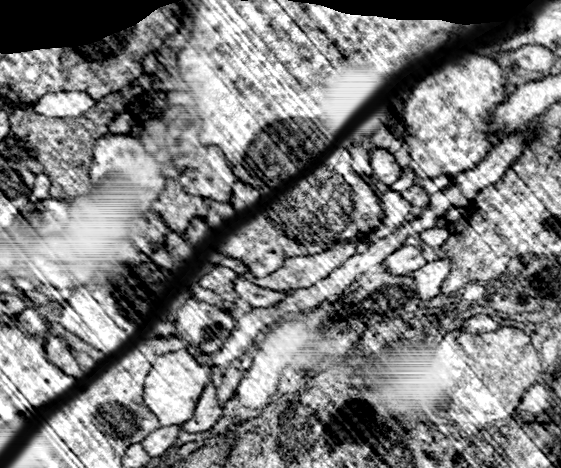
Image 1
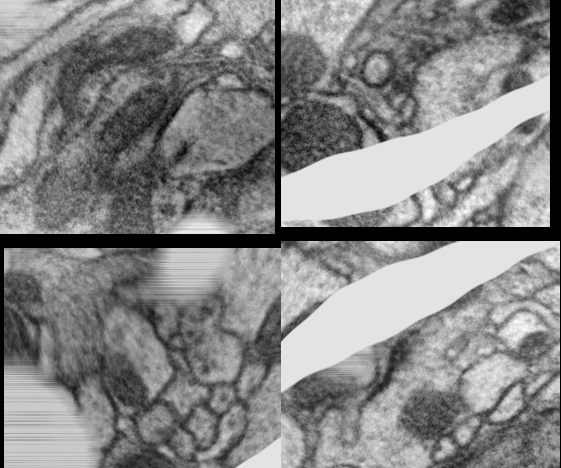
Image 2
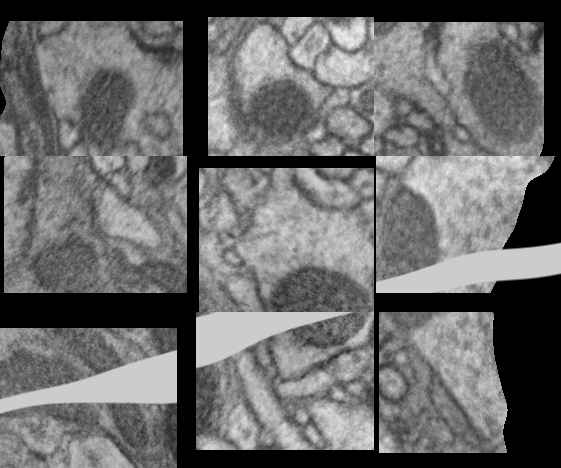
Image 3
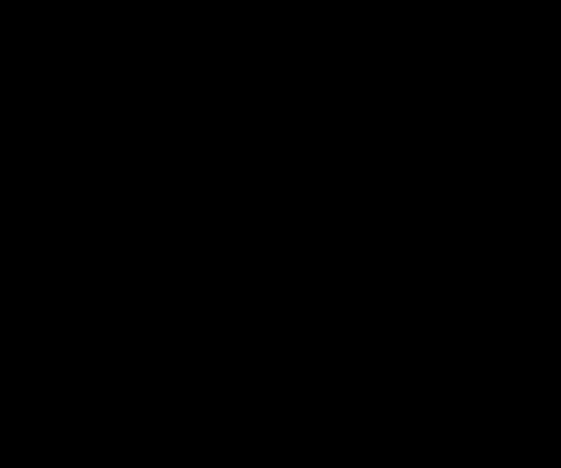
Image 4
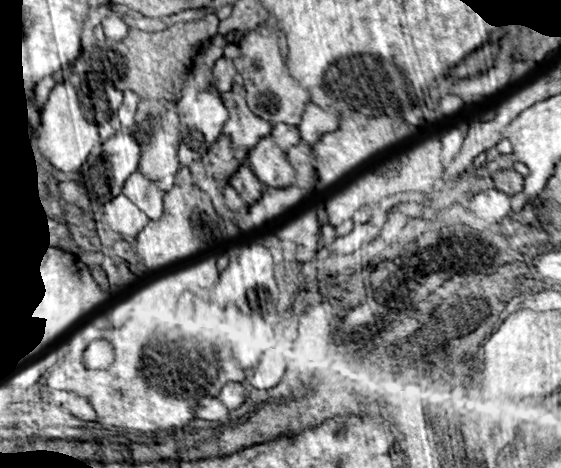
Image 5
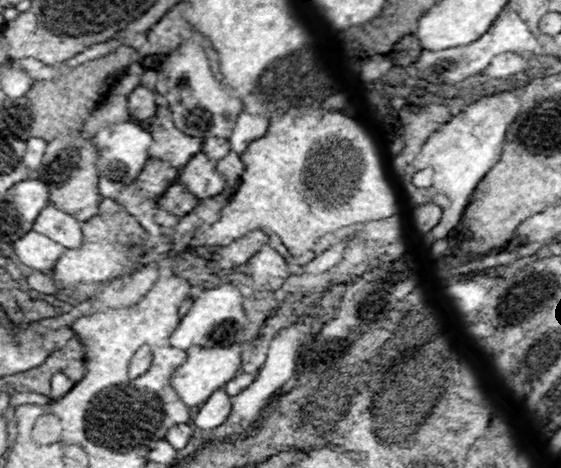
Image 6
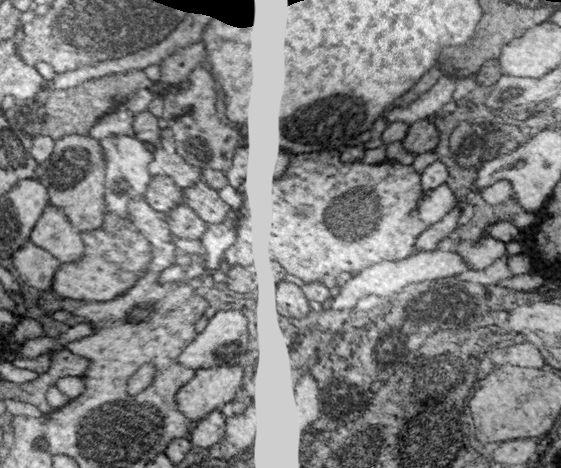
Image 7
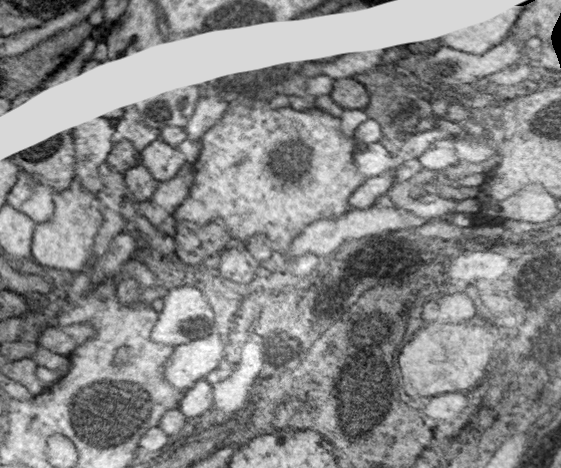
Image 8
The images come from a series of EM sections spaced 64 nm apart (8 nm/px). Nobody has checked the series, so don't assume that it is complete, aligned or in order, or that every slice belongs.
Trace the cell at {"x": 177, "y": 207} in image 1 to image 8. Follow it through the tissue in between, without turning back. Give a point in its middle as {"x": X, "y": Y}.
{"x": 130, "y": 128}

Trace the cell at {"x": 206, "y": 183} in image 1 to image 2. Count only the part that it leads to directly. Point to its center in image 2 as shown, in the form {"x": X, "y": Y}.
{"x": 218, "y": 359}

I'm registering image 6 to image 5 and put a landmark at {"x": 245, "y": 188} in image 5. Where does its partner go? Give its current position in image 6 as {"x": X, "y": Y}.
{"x": 176, "y": 205}

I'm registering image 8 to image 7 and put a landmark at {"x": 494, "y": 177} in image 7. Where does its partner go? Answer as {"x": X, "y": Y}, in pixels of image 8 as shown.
{"x": 432, "y": 144}

